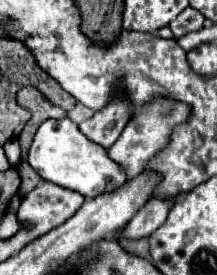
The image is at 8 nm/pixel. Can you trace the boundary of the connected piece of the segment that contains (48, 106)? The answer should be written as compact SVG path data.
M25 87L17 93L17 101L21 103L21 107L25 107L29 113L31 113L31 123L25 125L25 129L21 131L21 151L25 151L29 147L29 141L31 139L25 139L25 137L33 137L35 133L35 127L39 125L37 121L45 121L45 119L51 119L51 117L65 117L65 111L53 103L49 103L35 87Z

